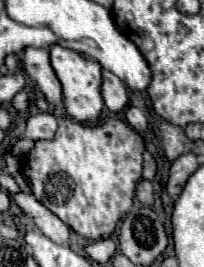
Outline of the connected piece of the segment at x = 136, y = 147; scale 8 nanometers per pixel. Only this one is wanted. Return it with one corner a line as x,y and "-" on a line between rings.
65,117
59,121
59,129
51,141
37,141
35,147
27,153
23,175
29,179
31,191
41,205
55,213
75,233
83,235
89,241
97,241
109,237
133,207
135,185
141,179
143,169
143,153
143,137
119,117
107,117
97,125
83,125

